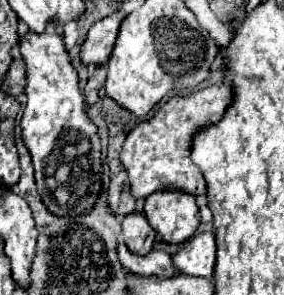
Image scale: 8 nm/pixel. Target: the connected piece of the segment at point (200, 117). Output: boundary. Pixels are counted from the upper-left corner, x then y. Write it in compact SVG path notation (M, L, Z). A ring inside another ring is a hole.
M227 82L209 86L191 96L173 96L155 112L151 120L133 128L121 152L121 164L125 166L131 182L131 194L135 198L145 198L157 190L183 190L193 196L205 196L207 182L203 172L191 160L191 142L197 132L223 118L231 100L233 86Z

